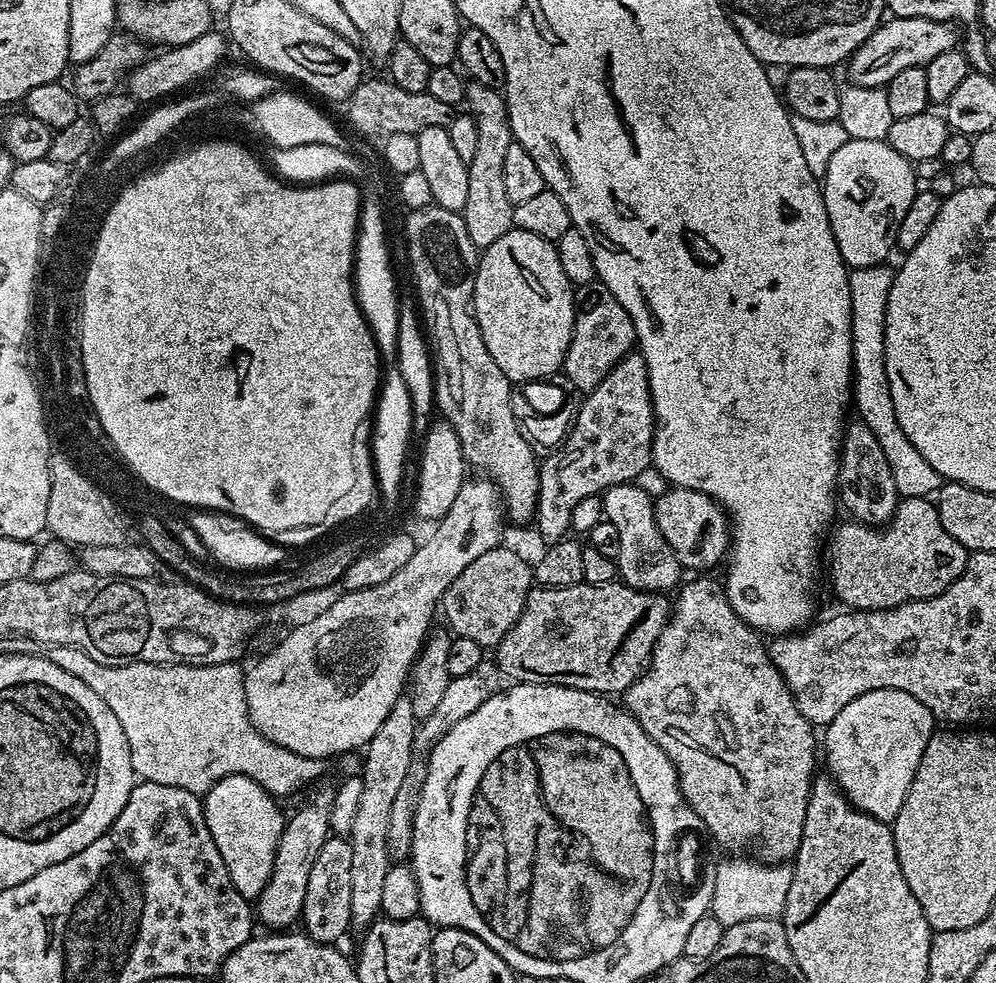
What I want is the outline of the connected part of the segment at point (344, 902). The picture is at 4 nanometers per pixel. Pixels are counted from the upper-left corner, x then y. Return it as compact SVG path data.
M336 834L329 835L326 842L322 842L322 851L318 853L318 859L314 862L314 867L310 869L310 882L306 885L306 898L304 899L304 911L302 913L302 928L311 940L316 940L319 944L335 945L336 940L343 938L352 928L350 918L350 861L352 859L352 841L344 840Z

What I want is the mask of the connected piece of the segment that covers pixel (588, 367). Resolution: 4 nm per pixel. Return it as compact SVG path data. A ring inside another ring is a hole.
M599 279L579 285L574 295L576 317L562 372L568 375L569 382L580 394L587 394L594 390L594 386L598 386L598 382L602 382L602 378L606 378L606 374L610 374L610 370L614 370L614 366L618 366L620 359L633 351L636 331L622 302L618 302L618 298L614 298L614 294L610 294L610 290Z

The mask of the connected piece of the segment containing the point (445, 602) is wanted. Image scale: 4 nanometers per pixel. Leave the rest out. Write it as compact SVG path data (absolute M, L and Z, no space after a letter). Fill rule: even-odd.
M500 545L474 558L462 573L447 587L440 606L456 636L473 639L480 647L494 648L509 632L525 606L525 600L534 587L533 565L516 551Z

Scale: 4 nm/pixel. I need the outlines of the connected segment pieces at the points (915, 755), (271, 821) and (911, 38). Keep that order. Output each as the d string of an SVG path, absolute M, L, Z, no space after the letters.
M893 688L867 691L854 698L854 702L846 702L846 706L842 706L842 710L838 710L838 714L823 729L822 756L828 759L827 775L836 781L855 808L879 820L891 822L896 819L898 810L902 810L902 802L906 802L910 782L914 782L918 762L922 762L926 742L930 742L933 731L933 714L922 706L922 702L918 702L918 698Z
M243 774L227 776L218 781L202 797L206 826L226 862L230 882L248 901L255 901L262 894L270 874L274 870L274 856L278 842L284 833L285 813L280 813L277 797L266 791L258 782L246 778Z
M892 16L885 19L848 57L846 69L853 85L858 88L884 88L898 70L922 68L930 63L938 54L946 54L946 50L957 47L958 32L951 23L926 18L906 18Z

